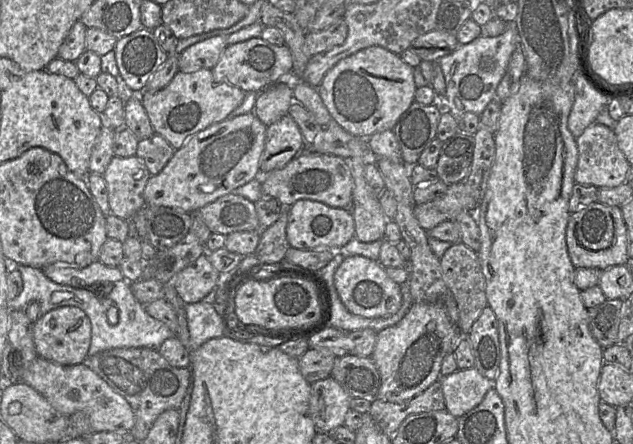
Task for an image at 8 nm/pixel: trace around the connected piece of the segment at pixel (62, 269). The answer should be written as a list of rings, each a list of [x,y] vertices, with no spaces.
[[[97,260],[88,266],[74,266],[67,263],[50,264],[43,269],[50,280],[73,288],[86,288],[99,283],[116,283],[124,279],[119,267],[111,267]]]

